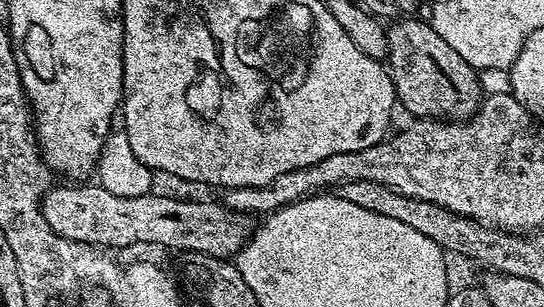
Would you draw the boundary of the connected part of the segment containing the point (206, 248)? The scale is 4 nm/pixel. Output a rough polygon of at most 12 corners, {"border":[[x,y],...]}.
{"border":[[102,185],[44,193],[62,238],[99,249],[155,243],[230,260],[250,214]]}

